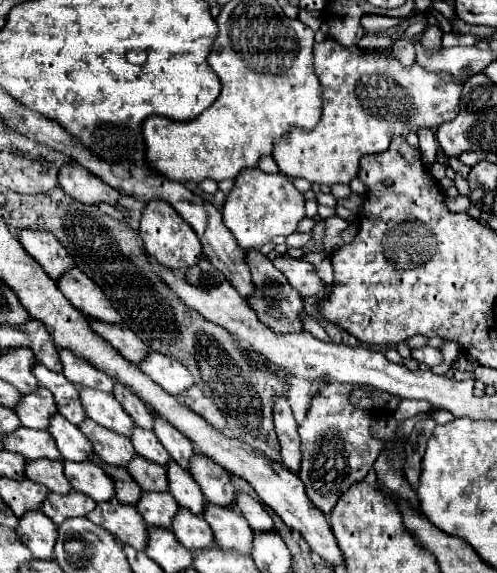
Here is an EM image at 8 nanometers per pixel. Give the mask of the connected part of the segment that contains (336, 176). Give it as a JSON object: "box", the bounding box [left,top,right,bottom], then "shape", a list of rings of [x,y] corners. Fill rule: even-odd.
{"box":[273,39,461,185],"shape":[[[325,39],[323,43],[315,43],[315,63],[313,71],[323,87],[323,115],[315,129],[291,129],[275,143],[273,159],[277,161],[281,173],[289,177],[303,177],[317,185],[335,185],[335,183],[351,183],[351,179],[359,171],[359,159],[363,155],[381,153],[389,147],[395,135],[403,135],[419,129],[437,129],[445,121],[453,121],[459,113],[459,97],[461,85],[447,73],[431,73],[413,63],[411,69],[405,69],[399,59],[381,57],[377,53],[365,51],[345,51],[333,39]]]}

